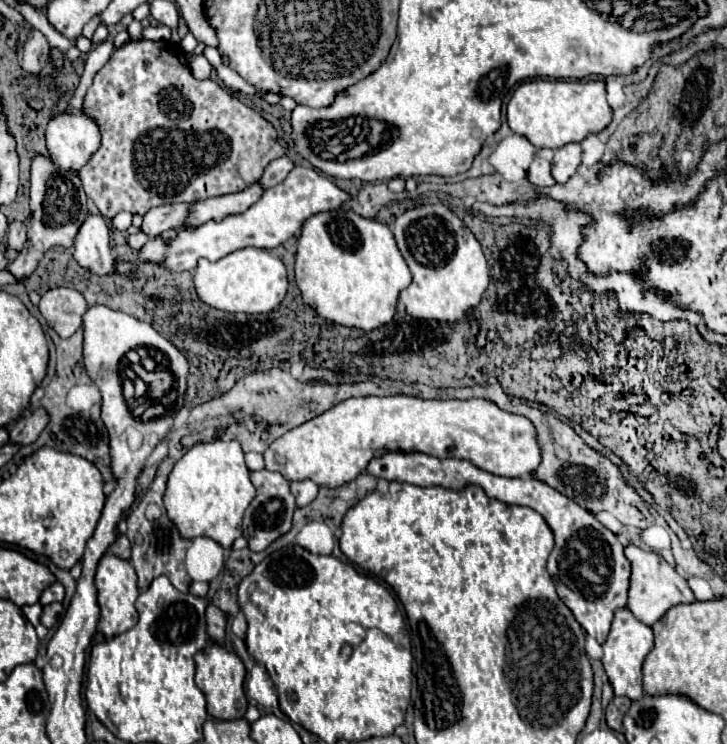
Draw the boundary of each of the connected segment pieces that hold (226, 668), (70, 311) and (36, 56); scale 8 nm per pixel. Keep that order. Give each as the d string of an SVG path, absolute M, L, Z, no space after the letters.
M209 643L209 647L203 653L195 655L197 661L197 675L195 683L203 691L207 701L207 713L217 721L229 721L229 719L241 719L247 711L247 699L245 699L245 665L241 659L221 645Z
M55 287L41 295L39 311L47 325L63 339L71 337L81 327L81 317L87 311L87 301L77 289Z
M29 29L29 33L25 35L23 39L23 45L21 45L21 51L23 51L23 57L21 57L21 67L27 71L27 73L33 73L33 75L39 75L47 57L49 57L49 43L45 39L45 35L37 29Z

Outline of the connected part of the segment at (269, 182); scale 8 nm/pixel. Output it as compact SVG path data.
M279 157L279 159L273 159L273 163L269 163L269 167L265 167L265 171L263 171L263 177L259 179L259 185L263 187L263 189L269 189L269 187L275 187L275 185L279 185L287 175L289 175L289 171L293 169L295 165L293 165L293 161L289 159L289 157Z

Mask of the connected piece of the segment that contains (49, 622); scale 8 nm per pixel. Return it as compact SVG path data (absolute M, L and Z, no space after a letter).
M49 603L49 605L43 605L43 613L41 613L41 625L45 625L47 629L51 629L55 623L57 623L57 617L59 613L63 611L61 603Z

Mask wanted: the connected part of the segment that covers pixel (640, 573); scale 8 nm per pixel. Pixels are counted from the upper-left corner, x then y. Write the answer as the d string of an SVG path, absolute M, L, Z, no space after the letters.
M635 545L625 547L625 555L631 561L631 587L629 587L629 601L627 609L645 625L653 627L657 619L661 619L671 607L681 603L695 603L695 595L687 585L687 579L681 577L665 559L661 559L657 553L643 551Z

